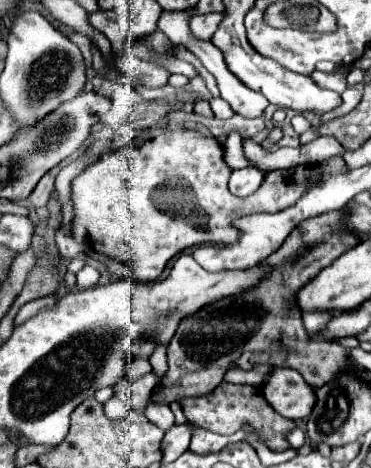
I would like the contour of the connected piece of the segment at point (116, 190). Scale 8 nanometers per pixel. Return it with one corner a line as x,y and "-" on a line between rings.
192,131
164,133
140,147
122,147
92,163
72,181
72,237
76,239
76,243
82,243
84,247
88,245
96,253
104,253
130,265
136,281
154,283
174,255
200,243
236,243
236,239
240,239
240,231
236,231
232,223
240,219
240,215
282,211
296,203
326,175
348,173
348,165
340,155
336,155
316,165
300,165
300,179
288,177
286,171
270,171
258,191
248,197
236,197
228,191
230,173
232,171
224,161
222,145
214,137
202,137

